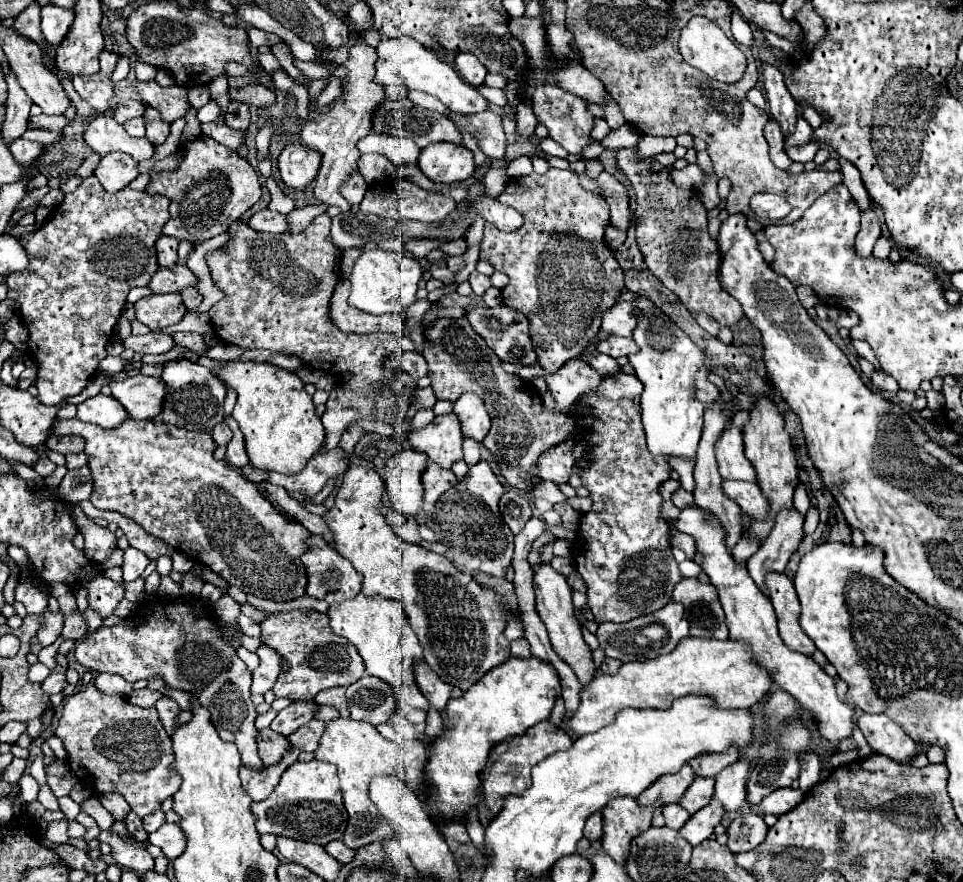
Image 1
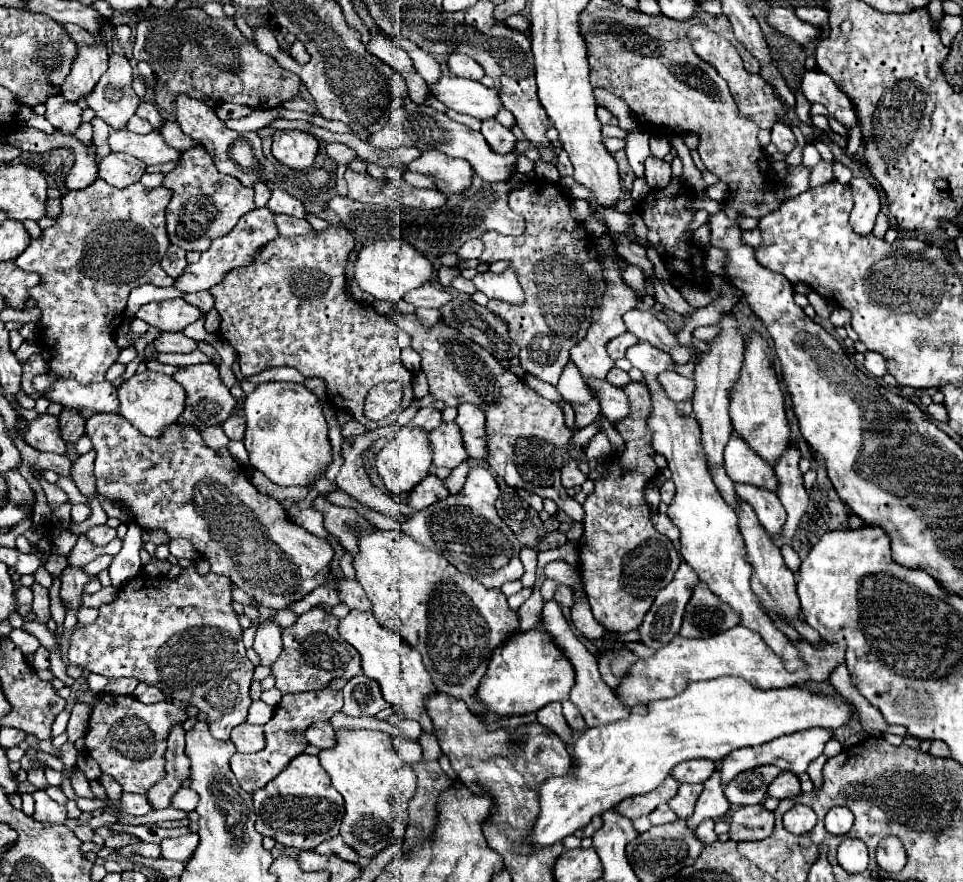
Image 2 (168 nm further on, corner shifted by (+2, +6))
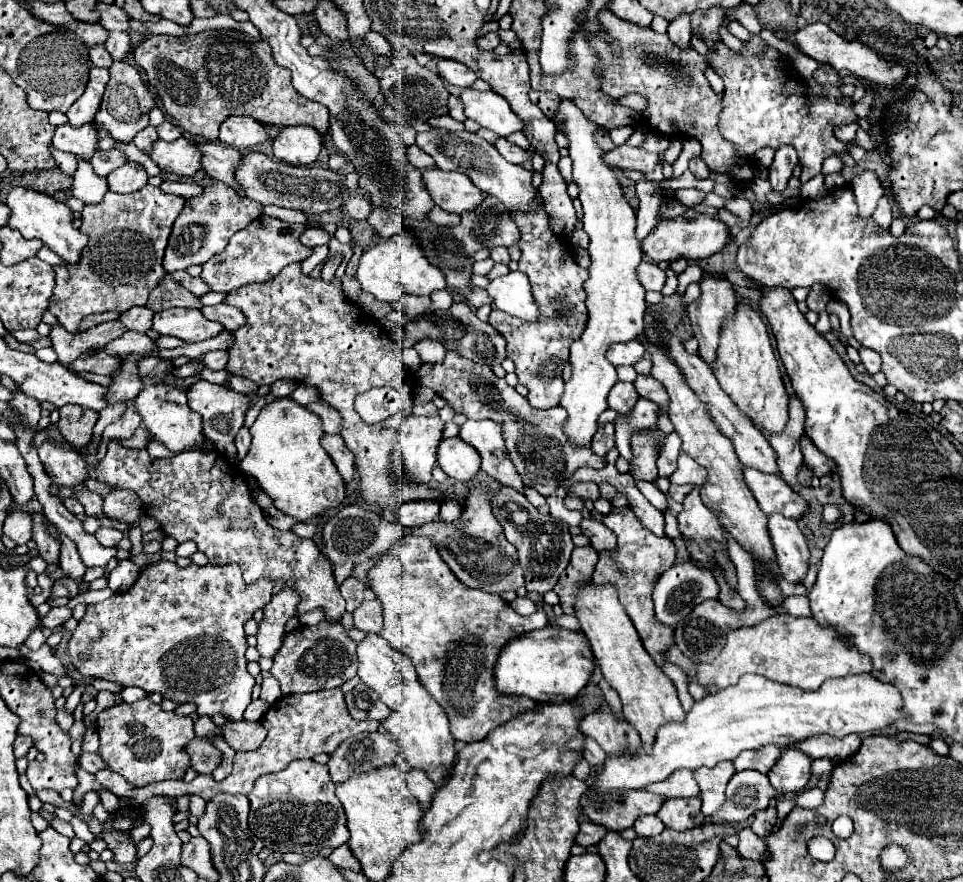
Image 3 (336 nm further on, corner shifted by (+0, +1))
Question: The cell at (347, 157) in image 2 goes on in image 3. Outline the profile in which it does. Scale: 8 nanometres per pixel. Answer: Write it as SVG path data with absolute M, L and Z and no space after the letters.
M205 30L195 36L151 36L143 40L139 48L133 50L135 62L145 70L151 88L163 102L165 112L177 120L185 132L201 136L209 142L217 142L219 126L229 116L251 116L261 124L289 126L289 124L309 124L321 134L329 130L329 112L319 102L299 96L291 84L291 72L275 64L271 46L263 40L253 40L239 30Z

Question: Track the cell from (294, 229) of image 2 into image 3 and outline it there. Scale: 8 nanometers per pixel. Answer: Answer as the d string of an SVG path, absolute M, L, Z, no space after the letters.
M307 228L301 236L303 244L307 244L309 248L315 248L315 246L321 246L321 244L329 244L331 240L331 234L321 230L321 228Z

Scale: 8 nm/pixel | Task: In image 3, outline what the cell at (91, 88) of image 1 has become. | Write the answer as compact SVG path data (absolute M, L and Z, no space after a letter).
M113 62L109 68L111 80L105 88L103 102L99 108L99 116L95 116L95 122L101 124L117 142L131 142L137 132L141 132L149 124L149 112L157 106L151 90L143 82L139 70L131 66L129 62Z

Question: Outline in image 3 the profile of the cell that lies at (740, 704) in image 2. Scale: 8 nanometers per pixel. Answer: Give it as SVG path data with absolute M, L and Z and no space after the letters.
M759 674L743 676L739 684L695 702L683 722L671 722L659 728L651 754L645 754L643 748L639 748L635 754L607 756L603 772L595 778L593 788L601 790L601 798L605 798L617 788L639 790L647 784L665 780L677 768L697 770L701 766L715 766L723 760L735 760L743 750L767 744L787 746L821 734L843 738L851 732L863 734L885 730L905 718L901 710L903 700L899 690L871 674L827 680L827 684L815 692L771 682Z

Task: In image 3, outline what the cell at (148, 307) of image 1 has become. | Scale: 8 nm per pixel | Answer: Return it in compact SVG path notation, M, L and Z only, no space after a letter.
M169 308L161 310L153 318L153 328L159 334L175 336L183 342L201 342L217 336L223 326L207 320L199 310L187 308Z

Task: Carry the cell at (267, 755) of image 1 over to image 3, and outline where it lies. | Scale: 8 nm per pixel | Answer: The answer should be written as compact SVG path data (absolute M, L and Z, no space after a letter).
M225 722L223 724L223 738L229 742L233 750L253 750L265 740L265 728L261 722Z

